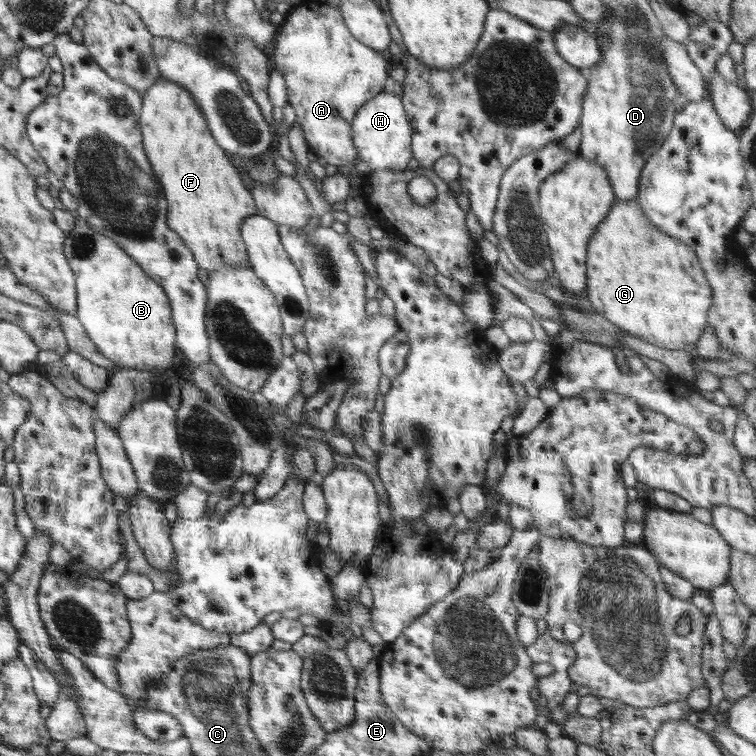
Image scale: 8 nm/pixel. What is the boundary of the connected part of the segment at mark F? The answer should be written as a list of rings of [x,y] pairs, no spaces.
[[[160,77],[144,93],[138,123],[142,133],[142,149],[167,200],[167,224],[184,241],[186,248],[192,251],[198,268],[204,268],[210,275],[220,267],[250,267],[246,245],[240,236],[240,227],[246,217],[257,212],[256,204],[236,167],[230,162],[229,153],[214,141],[206,117],[202,115],[198,103],[190,97],[189,90]]]

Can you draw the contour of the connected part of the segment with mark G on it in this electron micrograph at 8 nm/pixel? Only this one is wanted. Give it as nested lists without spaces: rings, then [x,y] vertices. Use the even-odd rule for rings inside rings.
[[[616,199],[592,233],[584,293],[595,313],[628,334],[669,350],[697,345],[713,304],[713,293],[696,253],[658,229],[635,199]]]

